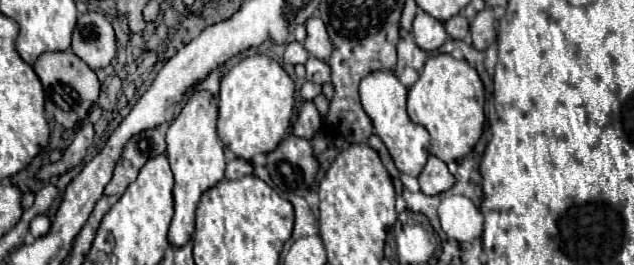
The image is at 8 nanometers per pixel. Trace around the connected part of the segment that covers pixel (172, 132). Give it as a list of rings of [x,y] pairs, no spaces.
[[[200,90],[188,96],[180,114],[174,118],[174,122],[170,124],[166,132],[168,160],[174,172],[174,190],[172,190],[174,216],[172,216],[170,232],[168,232],[168,240],[172,246],[184,246],[190,240],[194,232],[194,212],[196,212],[202,192],[212,188],[224,178],[226,158],[224,158],[224,144],[220,142],[218,132],[216,132],[216,120],[218,120],[218,110],[216,110],[212,92]]]

